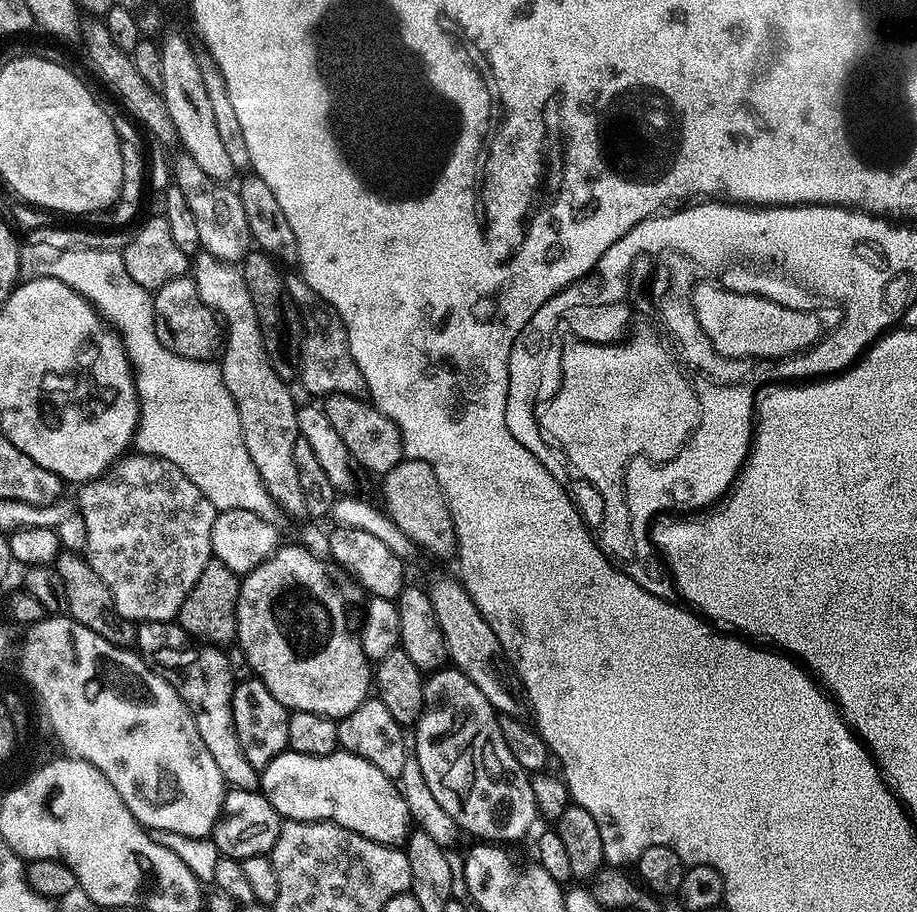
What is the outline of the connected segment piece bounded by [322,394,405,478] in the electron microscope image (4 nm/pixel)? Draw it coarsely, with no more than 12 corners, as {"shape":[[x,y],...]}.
{"shape":[[359,396],[322,407],[348,455],[384,477],[405,459],[398,426]]}

